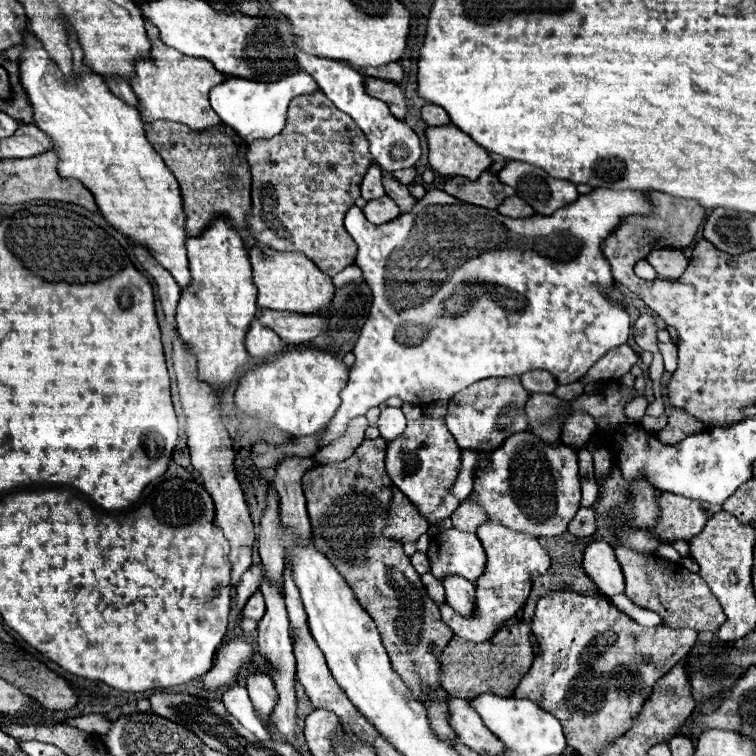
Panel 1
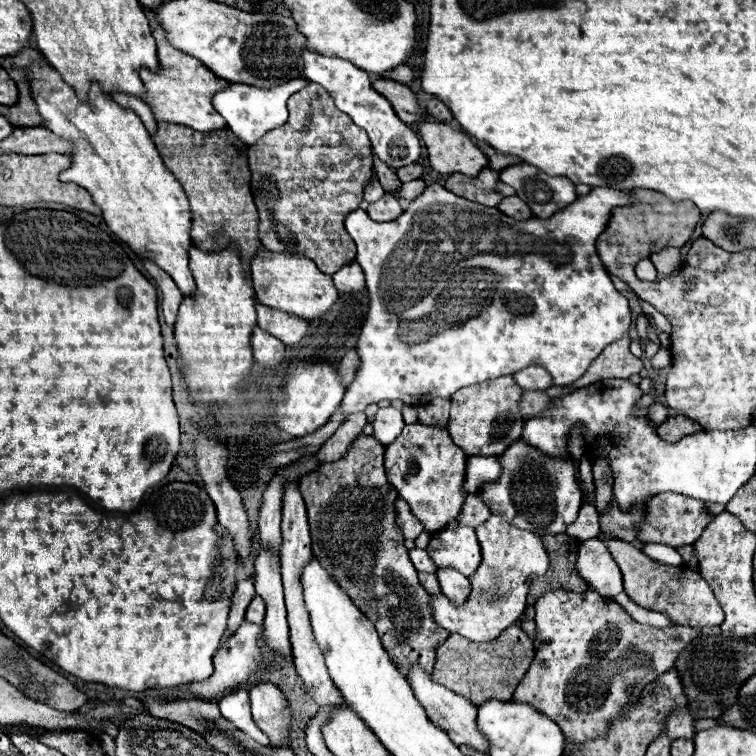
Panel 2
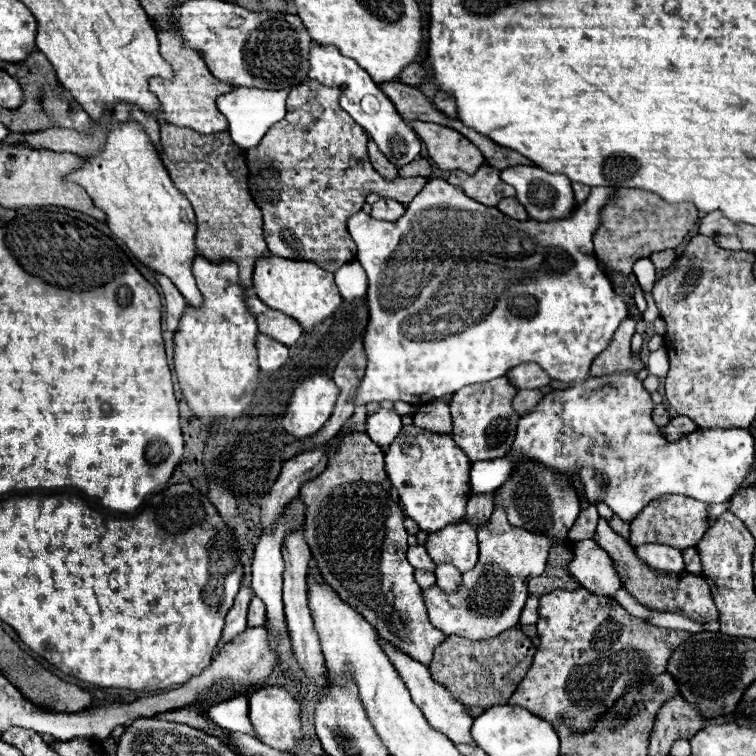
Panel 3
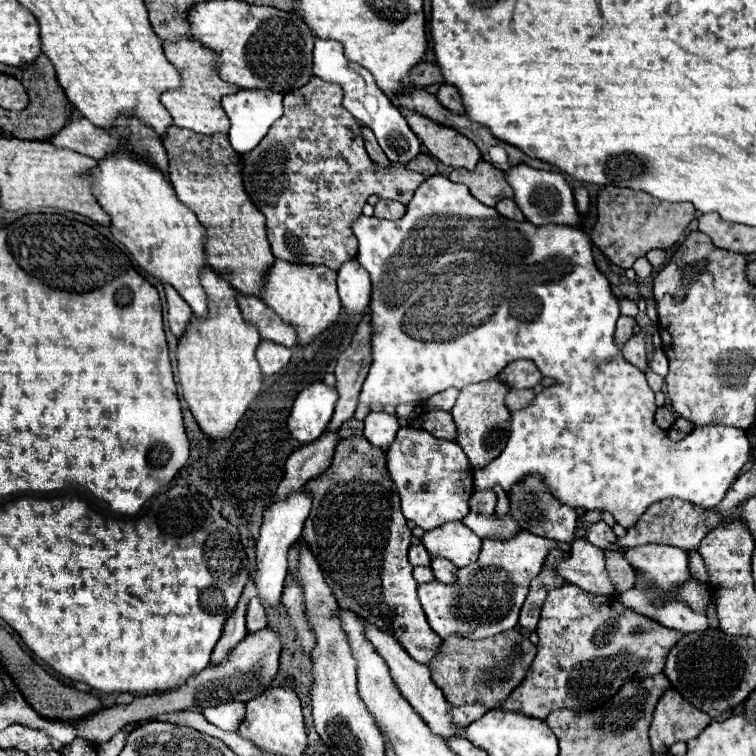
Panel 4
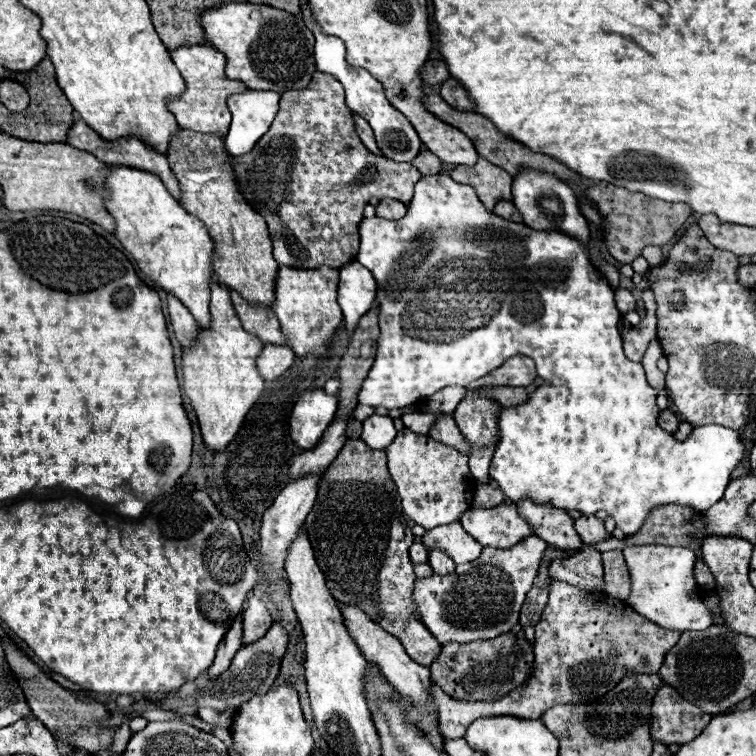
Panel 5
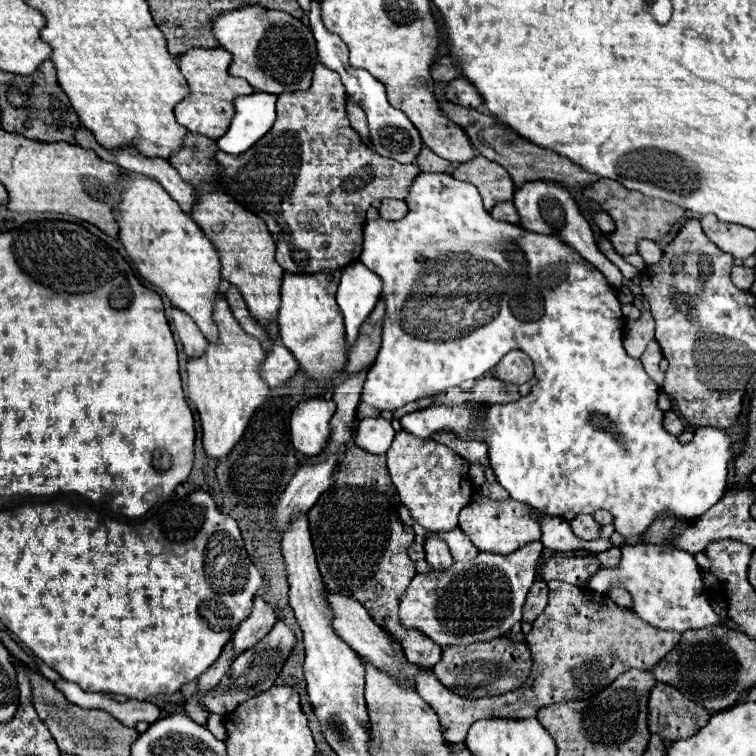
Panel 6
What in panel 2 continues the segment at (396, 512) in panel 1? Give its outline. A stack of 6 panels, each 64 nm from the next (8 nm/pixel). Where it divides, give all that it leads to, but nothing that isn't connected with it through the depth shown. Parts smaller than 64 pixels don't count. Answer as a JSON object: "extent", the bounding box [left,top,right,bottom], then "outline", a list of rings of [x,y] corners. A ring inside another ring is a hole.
{"extent":[396,498,424,538],"outline":[[[402,498],[396,500],[396,512],[398,512],[398,524],[402,528],[404,538],[418,538],[418,534],[424,532],[424,526],[420,526],[420,522],[412,516],[408,504]]]}

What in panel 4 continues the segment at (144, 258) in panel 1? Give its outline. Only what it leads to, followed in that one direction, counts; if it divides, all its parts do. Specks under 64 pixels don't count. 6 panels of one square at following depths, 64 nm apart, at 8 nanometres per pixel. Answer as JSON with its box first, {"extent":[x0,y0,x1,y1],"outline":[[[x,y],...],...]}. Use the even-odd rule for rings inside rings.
{"extent":[164,284,192,338],"outline":[[[164,284],[164,290],[166,290],[166,304],[168,304],[168,324],[170,324],[170,330],[176,338],[182,338],[188,324],[190,324],[190,318],[192,318],[192,310],[190,306],[180,298],[180,294],[176,294],[176,290],[172,290],[172,286]]]}

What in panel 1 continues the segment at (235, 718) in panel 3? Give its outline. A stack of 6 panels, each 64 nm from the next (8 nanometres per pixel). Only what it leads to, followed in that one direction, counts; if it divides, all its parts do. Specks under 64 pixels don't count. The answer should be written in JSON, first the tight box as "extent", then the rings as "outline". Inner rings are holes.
{"extent":[222,686,272,742],"outline":[[[232,686],[232,688],[222,696],[222,702],[224,702],[226,710],[228,710],[246,730],[250,730],[260,742],[266,742],[266,740],[272,738],[270,732],[268,732],[268,730],[262,726],[262,722],[258,720],[256,712],[254,712],[254,706],[252,706],[252,702],[250,702],[250,698],[248,698],[246,688],[242,688],[242,686]]]}

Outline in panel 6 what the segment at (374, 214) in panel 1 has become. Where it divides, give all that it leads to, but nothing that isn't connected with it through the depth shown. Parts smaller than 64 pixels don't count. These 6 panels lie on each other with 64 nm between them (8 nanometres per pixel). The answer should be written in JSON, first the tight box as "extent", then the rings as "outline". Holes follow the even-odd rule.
{"extent":[380,198,408,220],"outline":[[[392,198],[382,200],[380,216],[384,220],[402,220],[406,214],[408,214],[408,206],[404,200],[392,200]]]}

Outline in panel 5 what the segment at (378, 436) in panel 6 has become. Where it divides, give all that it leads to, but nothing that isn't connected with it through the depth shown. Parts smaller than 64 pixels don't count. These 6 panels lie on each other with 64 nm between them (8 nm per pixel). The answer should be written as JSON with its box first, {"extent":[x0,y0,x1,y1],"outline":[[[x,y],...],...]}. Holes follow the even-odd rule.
{"extent":[362,416,396,450],"outline":[[[370,416],[362,422],[362,440],[372,448],[372,450],[386,450],[392,440],[396,438],[396,428],[390,416]]]}

